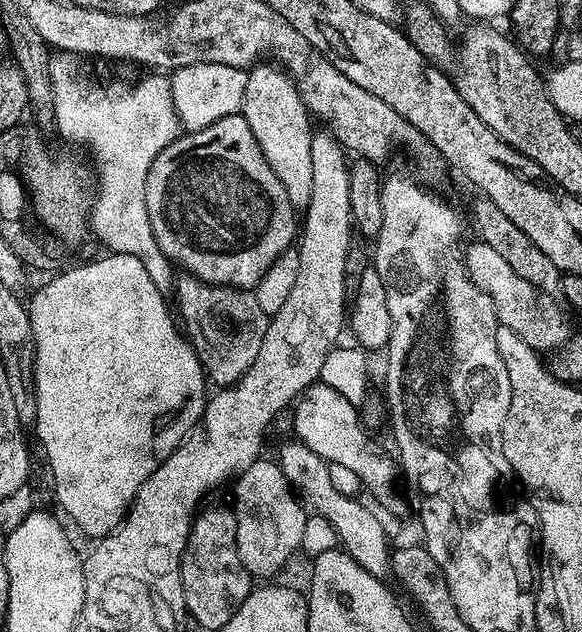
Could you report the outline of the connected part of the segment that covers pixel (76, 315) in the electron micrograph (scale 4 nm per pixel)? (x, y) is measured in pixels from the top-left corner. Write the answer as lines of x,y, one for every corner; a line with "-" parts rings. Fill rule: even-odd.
108,253
108,254
107,254
107,255
106,255
106,257
107,257
107,258
99,258
99,259
97,259
97,260
96,260
96,262
87,262
87,263
85,263
85,264
84,264
84,266
75,266
75,267
73,267
73,268
72,268
72,270
67,270
67,269
64,269
64,270
63,270
63,271
62,271
62,272
59,272
59,273
56,273
56,274
55,274
55,275
54,275
54,277
53,277
53,278
52,278
52,280
50,280
50,282
49,282
49,284
47,284
47,285
46,285
46,286
44,286
44,287
42,287
42,288
41,288
41,289
39,289
39,290
36,290
36,291
34,291
34,293
32,293
32,294
31,294
31,295
30,295
30,297
32,297
32,298
31,298
31,300
30,300
30,299
29,299
29,313
30,313
30,315
31,315
31,338
32,338
32,339
33,339
33,345
34,345
34,344
35,344
35,350
33,350
33,357
34,357
34,379
35,379
35,389
34,389
34,391
33,391
33,397
35,397
35,399
33,399
33,405
34,405
34,408
35,408
35,420
34,420
34,423
33,423
33,429
35,429
35,434
36,434
36,436
37,436
37,437
39,437
39,442
40,442
40,444
41,444
41,445
43,445
43,450
44,450
44,452
45,452
45,453
47,453
47,462
48,462
48,464
49,464
49,465
51,465
51,478
52,478
52,480
53,480
53,481
55,481
55,498
56,498
56,500
57,500
57,501
59,501
59,502
60,502
60,504
61,504
61,505
63,505
63,510
64,510
64,512
65,512
65,513
67,513
67,514
68,514
68,516
69,516
69,517
71,517
71,518
72,518
72,520
73,520
73,521
75,521
75,522
76,522
76,524
77,524
77,525
79,525
79,526
80,526
80,528
81,528
81,529
83,529
83,530
84,530
84,532
85,532
85,533
87,533
87,534
88,534
88,536
89,536
89,537
91,537
91,540
98,540
98,539
100,539
100,538
104,538
104,537
105,537
105,536
106,536
106,534
109,534
109,533
111,533
111,531
113,531
113,530
115,530
115,529
117,529
117,527
118,527
118,526
119,526
119,523
120,523
120,522
122,522
122,521
123,521
123,518
124,518
124,517
125,517
125,516
126,516
126,514
127,514
127,510
128,510
128,509
129,509
129,508
130,508
130,507
131,507
131,504
132,504
132,502
134,502
134,500
135,500
135,498
136,498
136,497
137,497
137,496
138,496
138,495
139,495
139,489
140,489
140,488
141,488
141,484
145,484
145,480
146,480
146,479
147,479
147,477
149,477
149,475
151,475
151,474
152,474
152,473
153,473
153,472
157,472
157,468
158,468
158,467
159,467
159,465
161,465
161,464
162,464
162,462
164,462
164,461
165,461
165,459
167,459
167,458
168,458
168,457
169,457
169,456
170,456
170,454
173,454
173,453
174,453
174,452
175,452
175,449
177,449
177,448
178,448
178,446
179,446
179,445
181,445
181,444
182,444
182,443
183,443
183,438
184,438
184,436
186,436
186,434
188,434
188,432
189,432
189,431
191,431
191,430
192,430
192,428
193,428
193,427
194,427
194,426
195,426
195,425
197,425
197,424
198,424
198,422
199,422
199,417
201,417
201,415
202,415
202,414
203,414
203,407
204,407
204,406
206,406
206,405
207,405
207,399
208,399
208,397
209,397
209,389
208,389
208,390
207,390
207,386
208,386
208,387
209,387
209,382
208,382
208,379
207,379
207,378
206,378
206,377
205,377
205,371
204,371
204,368
203,368
203,364
202,364
202,362
200,362
200,360
199,360
199,355
198,355
198,354
196,354
196,353
195,353
195,348
194,348
194,346
192,346
192,345
191,345
191,343
190,343
190,341
189,341
189,339
188,339
188,337
187,337
187,335
186,335
186,333
184,333
184,331
183,331
183,330
182,330
182,329
181,329
181,326
180,326
180,323
179,323
179,322
178,322
178,321
177,321
177,318
176,318
176,315
175,315
175,314
174,314
174,313
173,313
173,310
172,310
172,314
173,314
173,315
171,315
171,310
170,310
170,308
169,308
169,307
167,307
167,302
166,302
166,300
165,300
165,299
163,299
163,298
166,298
166,297
165,297
165,294
164,294
164,291
162,291
162,290
159,290
159,289
158,289
158,288
157,288
157,284
153,284
153,280
152,280
152,279
151,279
151,277
150,277
150,276
149,276
149,272
145,272
145,264
141,264
141,260
137,260
137,256
129,256
129,255
128,255
128,254
112,254
112,253

